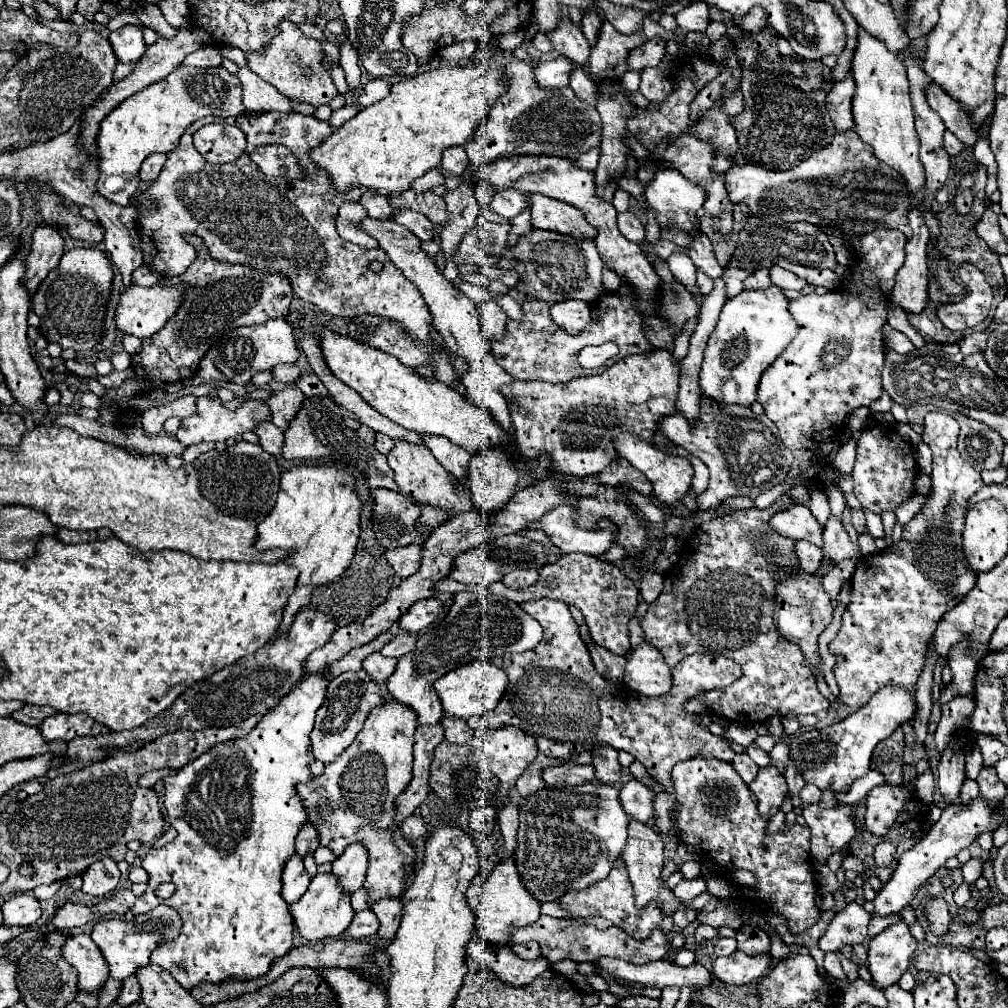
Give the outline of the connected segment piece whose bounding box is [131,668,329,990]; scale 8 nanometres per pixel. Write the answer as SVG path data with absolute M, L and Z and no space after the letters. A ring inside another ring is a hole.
M323 668L323 672L315 672L315 674L309 674L305 680L301 680L281 702L279 706L271 708L259 722L257 726L245 736L245 738L235 738L235 740L227 740L227 742L221 742L219 746L213 746L211 750L207 750L205 754L201 754L199 758L195 758L193 762L189 762L187 766L183 766L181 770L177 770L175 774L163 778L163 784L165 784L165 808L167 808L167 820L173 828L177 828L177 838L171 840L169 844L165 844L163 848L151 848L147 852L147 856L143 858L143 868L145 872L149 874L149 880L147 880L147 890L145 894L137 896L137 902L133 906L133 916L141 916L145 912L149 912L151 908L159 906L159 904L165 904L165 906L171 906L173 910L179 912L181 920L183 920L183 928L181 928L181 934L167 942L165 946L157 948L153 954L151 954L151 962L161 966L163 970L167 970L185 990L193 990L195 986L199 984L221 984L225 980L255 980L255 978L261 978L269 972L271 964L275 958L281 958L285 956L291 948L293 948L293 918L289 914L289 906L283 902L281 898L281 872L283 872L283 866L287 862L287 858L291 858L295 854L295 836L297 832L301 830L301 826L307 822L307 812L303 808L303 802L295 790L295 786L299 782L307 782L313 774L309 770L311 762L315 760L313 754L311 754L311 740L309 740L309 734L313 730L313 722L315 722L315 714L317 710L321 708L323 700L325 700L325 690L327 690L327 684L329 684L329 668ZM159 882L173 882L175 884L175 894L169 898L169 900L161 900L153 894L155 886L159 886Z

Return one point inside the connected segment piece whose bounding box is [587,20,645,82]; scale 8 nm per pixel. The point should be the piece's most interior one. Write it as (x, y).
(608, 58)

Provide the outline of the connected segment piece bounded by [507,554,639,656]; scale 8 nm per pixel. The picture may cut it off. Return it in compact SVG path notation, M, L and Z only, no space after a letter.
M563 554L557 562L547 564L539 570L539 580L517 592L509 590L507 600L511 602L527 602L527 600L563 600L569 606L575 606L583 612L589 634L595 644L607 648L613 654L625 656L627 644L629 644L629 632L627 622L635 616L637 604L639 604L639 590L637 586L623 576L623 572L607 562L601 562L595 556L589 554Z

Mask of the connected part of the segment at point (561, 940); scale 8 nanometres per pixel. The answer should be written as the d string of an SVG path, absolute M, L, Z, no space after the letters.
M541 916L539 922L527 928L519 928L513 934L513 942L539 942L543 958L549 962L559 962L565 958L577 960L577 962L595 962L595 958L611 956L611 958L621 958L631 964L647 964L649 960L661 960L667 950L669 950L669 940L673 934L663 934L663 930L655 930L649 940L635 940L629 934L625 934L621 928L617 928L613 922L605 918L575 918L575 920L559 920L551 916Z

